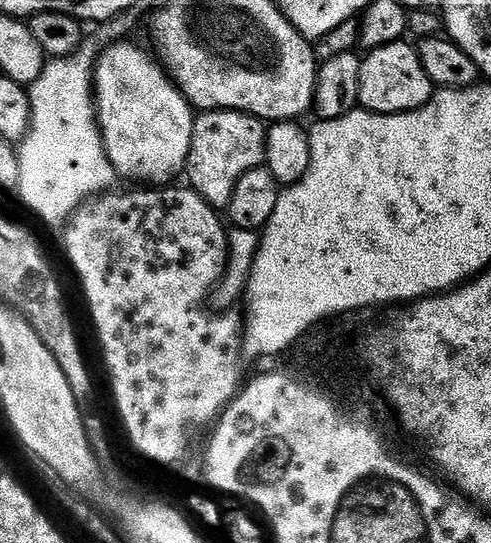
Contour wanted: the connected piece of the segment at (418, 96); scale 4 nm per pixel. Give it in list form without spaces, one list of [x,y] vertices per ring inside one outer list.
[[[407,43],[372,48],[362,57],[359,104],[366,111],[381,114],[412,112],[430,102],[433,95],[431,79],[425,74],[425,66],[421,66],[416,45]]]

